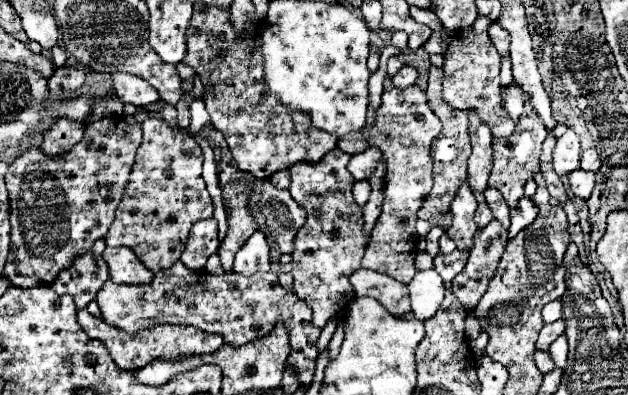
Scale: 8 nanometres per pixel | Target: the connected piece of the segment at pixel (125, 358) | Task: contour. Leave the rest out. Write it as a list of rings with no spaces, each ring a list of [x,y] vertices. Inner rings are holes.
[[[88,310],[78,312],[78,322],[86,330],[90,338],[96,338],[106,344],[112,360],[122,368],[122,370],[140,370],[154,358],[172,358],[176,360],[178,356],[190,356],[190,354],[204,354],[204,352],[214,352],[218,350],[224,340],[220,336],[210,334],[210,332],[200,332],[198,328],[192,326],[180,326],[180,324],[162,324],[156,328],[144,328],[144,332],[136,332],[136,336],[124,332],[122,328],[112,328],[110,324],[104,324],[102,316],[92,316]]]

